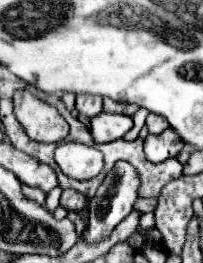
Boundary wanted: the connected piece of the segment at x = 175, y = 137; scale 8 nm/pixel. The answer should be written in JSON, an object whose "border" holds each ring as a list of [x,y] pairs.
{"border":[[[167,128],[161,134],[149,134],[145,138],[145,154],[151,162],[163,162],[167,158],[177,156],[183,150],[185,142],[179,138],[179,134],[173,128]]]}

